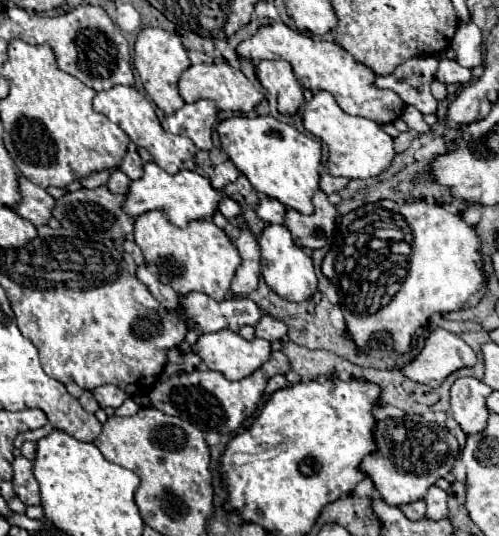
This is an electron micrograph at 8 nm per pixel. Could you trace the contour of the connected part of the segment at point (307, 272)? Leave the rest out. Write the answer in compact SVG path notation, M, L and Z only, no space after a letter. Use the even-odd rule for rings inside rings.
M283 224L267 226L259 236L259 246L261 246L261 274L275 294L291 302L301 302L307 300L317 290L317 276L311 258L301 248L295 246L289 230Z

